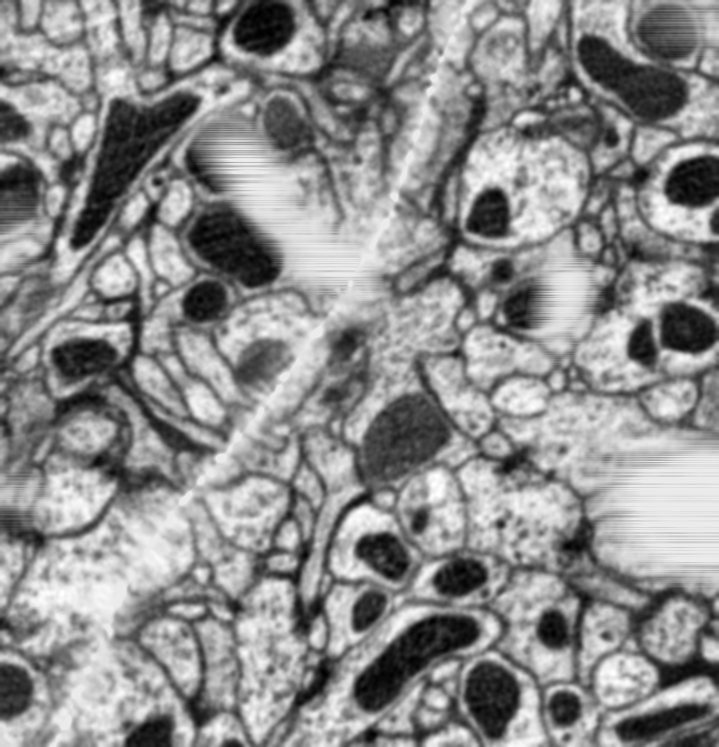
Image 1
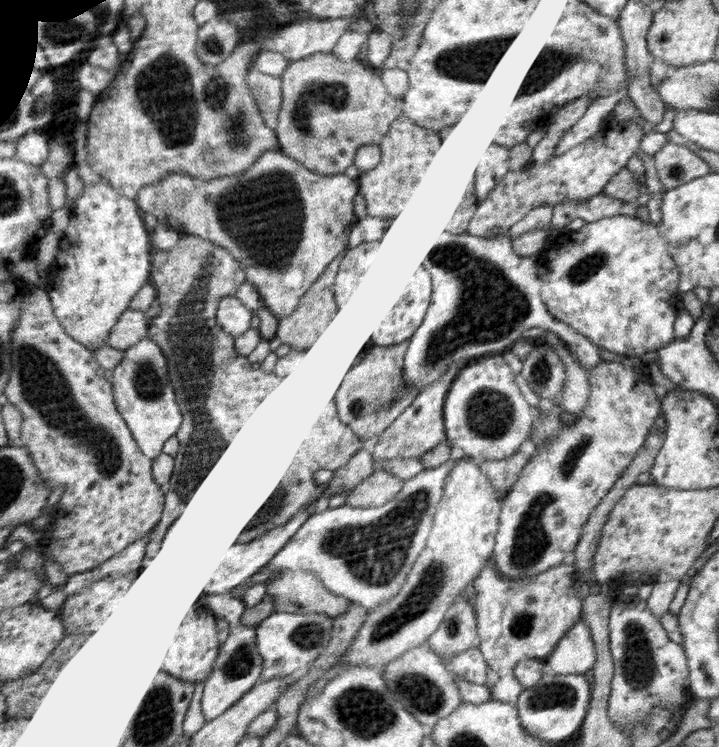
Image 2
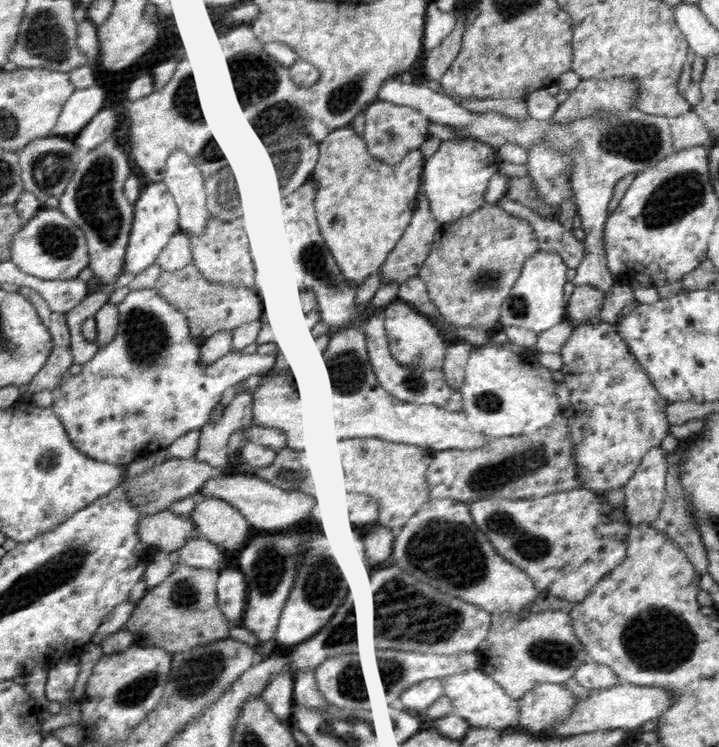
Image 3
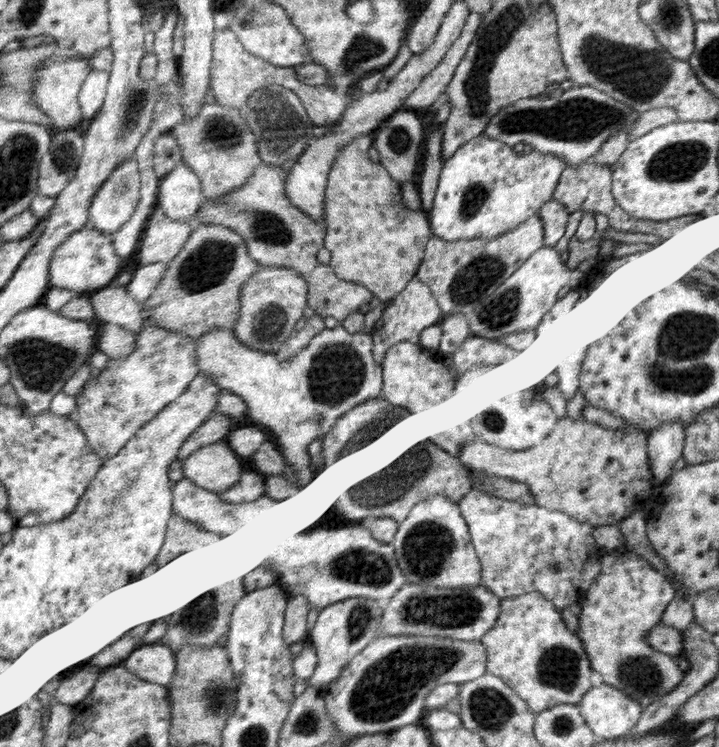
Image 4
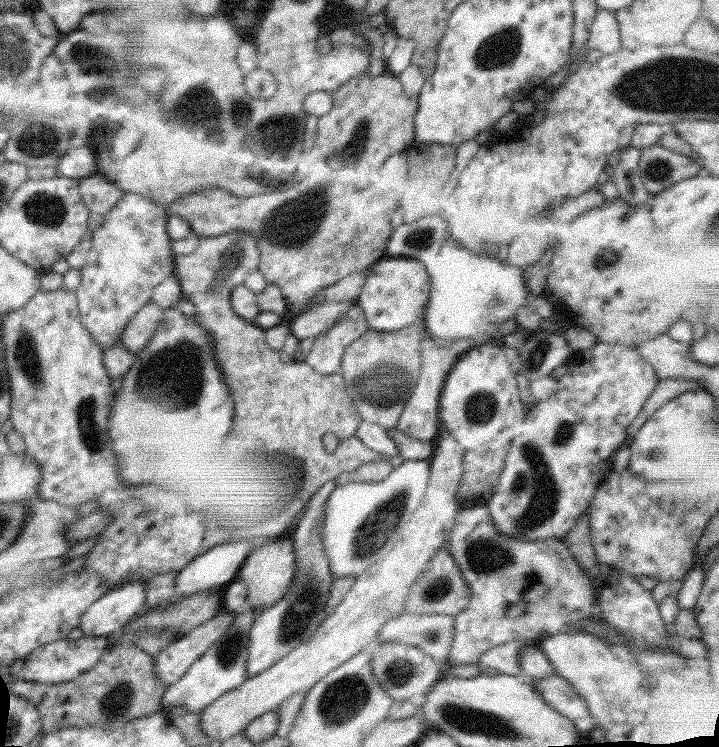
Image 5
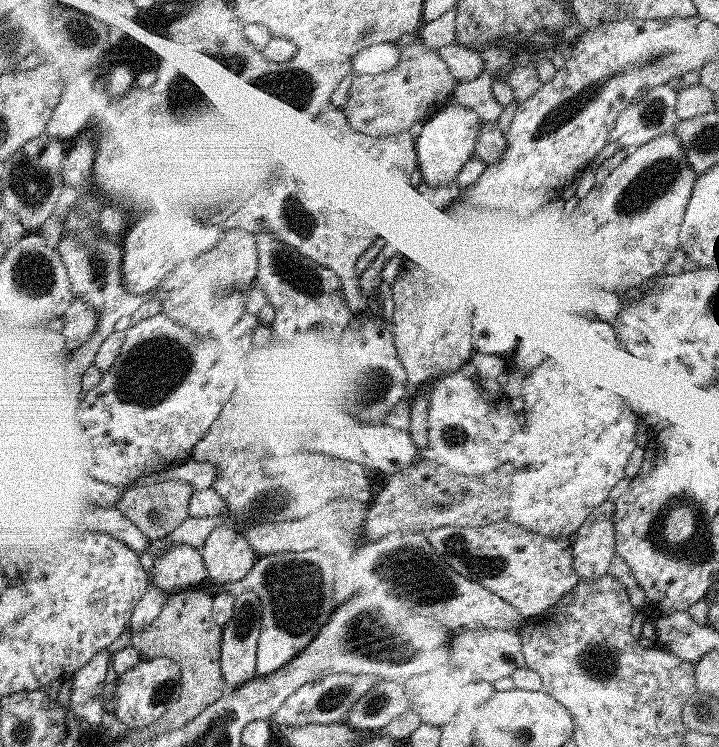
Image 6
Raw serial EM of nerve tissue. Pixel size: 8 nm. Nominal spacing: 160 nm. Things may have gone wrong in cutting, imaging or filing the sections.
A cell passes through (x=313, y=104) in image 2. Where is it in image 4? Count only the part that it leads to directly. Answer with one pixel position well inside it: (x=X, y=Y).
(x=397, y=143)

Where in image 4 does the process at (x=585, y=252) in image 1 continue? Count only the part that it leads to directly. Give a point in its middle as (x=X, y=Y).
(x=554, y=213)

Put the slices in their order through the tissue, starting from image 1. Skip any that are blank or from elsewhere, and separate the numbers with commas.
1, 4, 3, 6, 5, 2

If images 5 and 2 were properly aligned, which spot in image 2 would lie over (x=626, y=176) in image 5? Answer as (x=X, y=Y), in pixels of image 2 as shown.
(x=652, y=177)

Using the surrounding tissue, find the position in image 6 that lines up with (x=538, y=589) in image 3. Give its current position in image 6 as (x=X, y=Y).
(x=494, y=598)

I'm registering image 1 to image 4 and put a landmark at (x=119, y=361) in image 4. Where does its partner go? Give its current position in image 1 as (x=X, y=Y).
(x=132, y=369)

